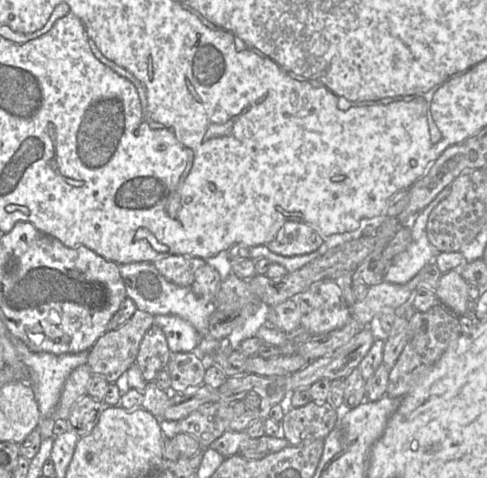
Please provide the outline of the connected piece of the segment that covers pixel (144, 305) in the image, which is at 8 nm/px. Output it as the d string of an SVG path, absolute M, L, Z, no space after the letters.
M133 262L118 265L118 267L125 285L126 295L133 300L137 309L152 315L179 316L189 322L200 336L203 336L199 349L204 355L211 355L217 351L219 340L207 336L209 319L213 312L211 303L204 302L196 296L190 286L179 286L165 279L152 262Z

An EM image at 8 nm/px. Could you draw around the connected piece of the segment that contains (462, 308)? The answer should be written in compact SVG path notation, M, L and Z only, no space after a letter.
M456 268L441 275L435 293L441 303L451 309L457 316L466 311L468 296L468 282L460 274L460 268Z

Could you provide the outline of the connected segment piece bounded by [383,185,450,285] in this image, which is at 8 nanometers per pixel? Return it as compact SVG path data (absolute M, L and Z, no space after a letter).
M450 185L446 186L433 201L424 208L409 224L411 242L408 247L395 257L387 270L384 280L392 284L406 284L428 263L434 261L437 249L427 236L427 222L432 210L450 193Z

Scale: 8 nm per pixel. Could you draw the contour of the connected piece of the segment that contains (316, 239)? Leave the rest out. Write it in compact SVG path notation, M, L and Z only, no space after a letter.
M286 221L266 246L282 256L297 256L316 251L326 237L306 223Z

